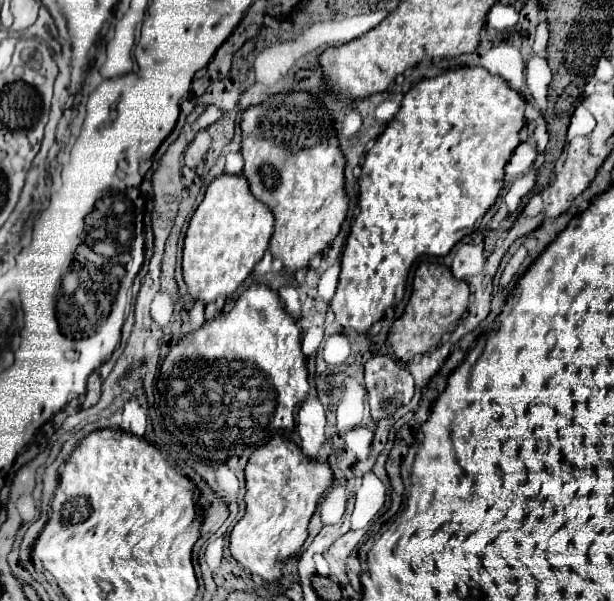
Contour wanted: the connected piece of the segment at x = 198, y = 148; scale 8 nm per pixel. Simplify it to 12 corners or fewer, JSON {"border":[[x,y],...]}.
{"border":[[200,130],[184,152],[184,162],[196,168],[208,148],[210,134]]}

